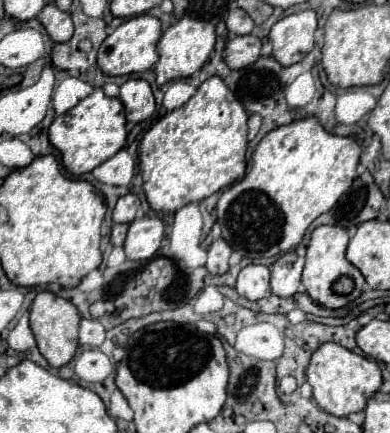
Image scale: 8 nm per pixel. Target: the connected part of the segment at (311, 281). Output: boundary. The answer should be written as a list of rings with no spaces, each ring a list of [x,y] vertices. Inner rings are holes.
[[[321,225],[311,233],[311,241],[307,245],[307,261],[305,261],[305,269],[303,269],[303,287],[313,301],[317,301],[319,305],[329,307],[329,309],[339,309],[339,307],[347,305],[349,301],[353,301],[361,293],[361,287],[365,283],[361,271],[345,259],[347,243],[349,243],[349,235],[347,235],[345,227]],[[341,277],[351,277],[355,281],[353,291],[347,293],[347,295],[335,293],[335,289],[333,289],[335,281],[341,279]]]

